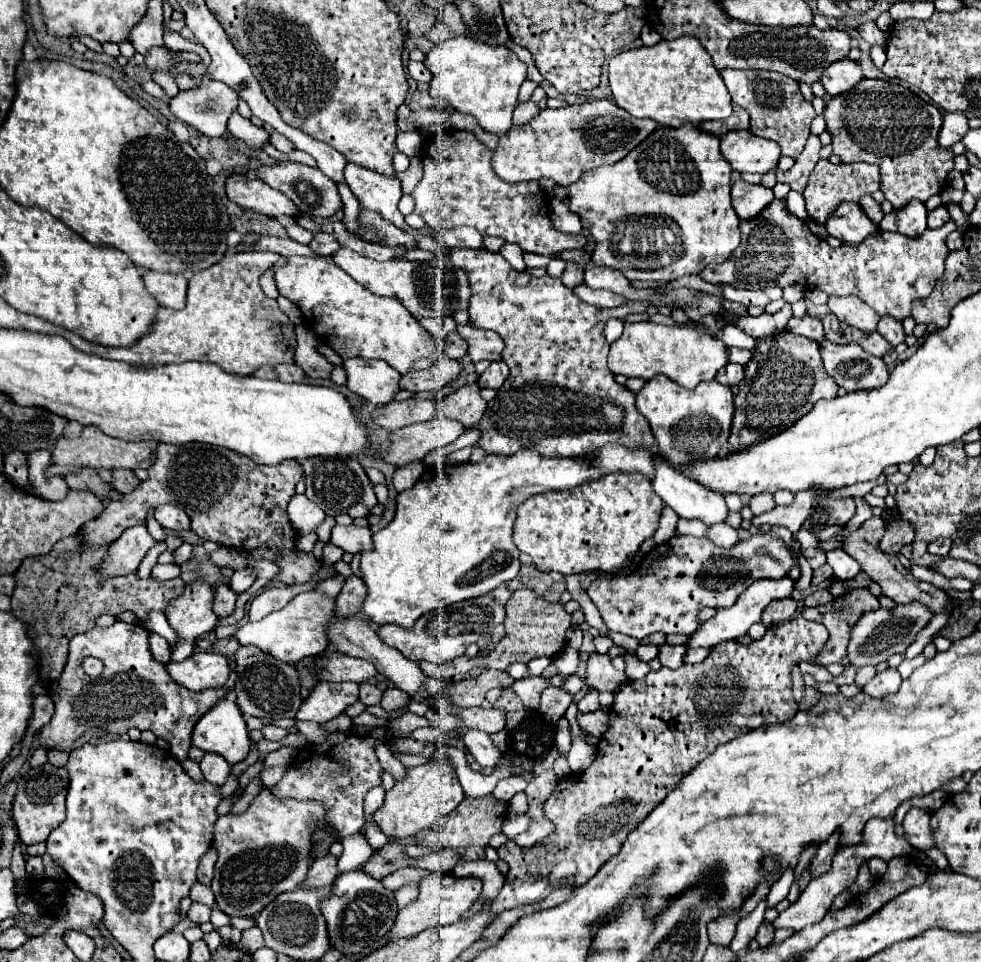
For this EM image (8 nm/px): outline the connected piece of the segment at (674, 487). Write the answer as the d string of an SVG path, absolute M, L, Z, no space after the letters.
M661 460L657 462L655 480L651 484L653 484L655 494L665 502L665 506L673 508L679 518L685 518L685 520L701 520L707 526L713 526L717 522L725 522L727 520L729 508L727 508L723 496L717 496L715 492L705 492L705 488L701 488L701 484L697 486L697 482L689 480L685 474L677 472L675 468L671 468L669 464L665 464Z

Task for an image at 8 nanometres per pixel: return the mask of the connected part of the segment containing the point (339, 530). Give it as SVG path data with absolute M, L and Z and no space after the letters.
M355 524L335 526L333 532L331 532L331 544L343 548L345 552L361 554L363 550L371 550L373 548L371 530L369 528L359 528Z

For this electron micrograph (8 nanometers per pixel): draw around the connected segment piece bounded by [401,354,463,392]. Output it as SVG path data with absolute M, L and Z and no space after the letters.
M445 354L431 366L419 372L409 372L401 378L401 388L411 390L411 392L421 392L421 390L441 390L443 386L451 384L457 380L461 374L461 362L451 360Z

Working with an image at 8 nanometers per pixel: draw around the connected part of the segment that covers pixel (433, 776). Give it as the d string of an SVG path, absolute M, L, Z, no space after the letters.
M445 746L437 750L439 760L429 760L425 766L409 768L407 778L403 782L397 782L391 790L387 790L383 806L371 816L371 820L385 836L395 840L415 836L419 830L431 826L437 818L453 812L457 804L465 798L465 792L455 776L455 768L445 750L447 750Z

